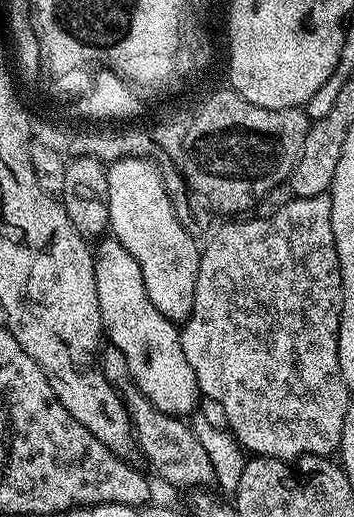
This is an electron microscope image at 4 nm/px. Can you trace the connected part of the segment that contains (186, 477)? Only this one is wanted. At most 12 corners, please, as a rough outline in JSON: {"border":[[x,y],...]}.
{"border":[[121,350],[99,354],[138,451],[165,482],[209,488],[215,470],[192,425],[131,381]]}

